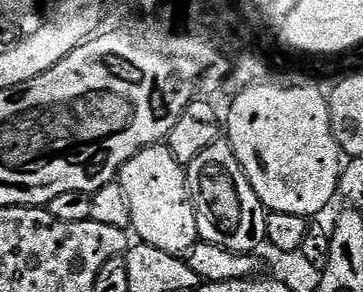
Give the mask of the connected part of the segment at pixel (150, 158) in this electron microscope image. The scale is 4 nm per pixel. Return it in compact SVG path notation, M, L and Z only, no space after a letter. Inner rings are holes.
M154 145L135 153L131 161L121 166L119 182L123 185L123 193L127 193L127 205L131 205L132 230L137 231L136 238L147 245L155 245L155 249L163 249L163 253L188 256L189 250L199 242L197 218L193 208L193 196L189 194L186 168L179 161L175 161L169 146Z

